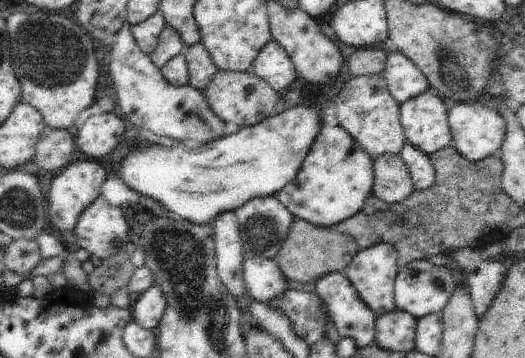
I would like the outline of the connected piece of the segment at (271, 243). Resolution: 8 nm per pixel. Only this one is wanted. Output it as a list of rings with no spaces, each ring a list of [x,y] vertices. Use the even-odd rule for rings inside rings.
[[[274,195],[249,200],[238,210],[235,210],[235,215],[240,224],[239,230],[246,258],[259,256],[260,258],[273,259],[283,247],[283,242],[296,219],[277,198],[274,198]]]

